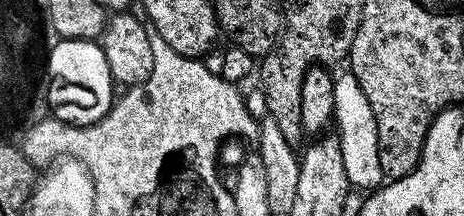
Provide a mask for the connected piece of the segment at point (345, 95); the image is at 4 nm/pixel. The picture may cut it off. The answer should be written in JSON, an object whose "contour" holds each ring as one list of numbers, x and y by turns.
{"contour":[[342,72,342,77,335,80,335,127,337,137,343,151,343,168,347,170,350,186,357,191,376,191,386,180,383,167,379,167,379,127,375,123,375,115,371,111,371,103,367,103,367,95,363,95,363,87,359,87,359,79,351,72]]}

